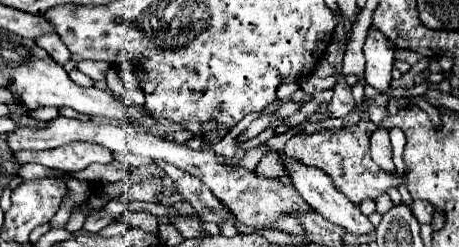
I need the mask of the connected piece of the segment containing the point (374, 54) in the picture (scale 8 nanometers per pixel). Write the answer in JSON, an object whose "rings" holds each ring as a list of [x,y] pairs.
{"rings":[[[369,29],[369,35],[363,45],[363,53],[367,59],[365,65],[365,81],[379,93],[385,93],[391,89],[391,71],[393,71],[393,55],[395,47],[383,33],[377,29]]]}

